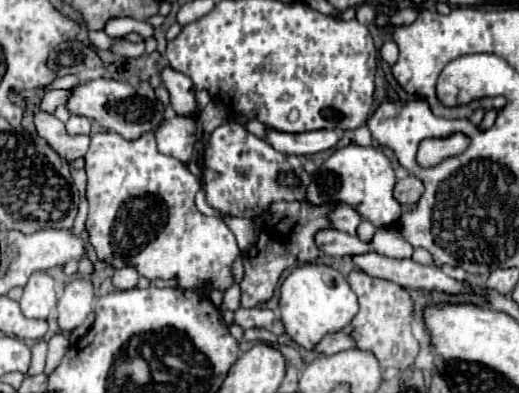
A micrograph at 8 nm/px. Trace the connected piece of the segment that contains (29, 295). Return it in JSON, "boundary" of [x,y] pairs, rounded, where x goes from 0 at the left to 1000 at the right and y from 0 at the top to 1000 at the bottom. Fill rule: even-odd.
{"boundary":[[[66,695],[46,730],[39,786],[54,812],[92,812],[108,776],[104,710],[92,695]]]}

